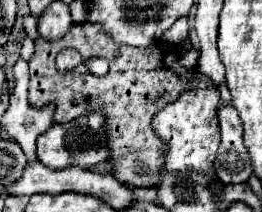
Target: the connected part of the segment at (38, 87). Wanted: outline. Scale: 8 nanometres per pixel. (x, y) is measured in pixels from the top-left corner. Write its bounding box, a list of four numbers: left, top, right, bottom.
[29,24,197,186]

